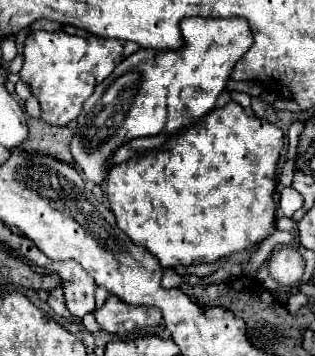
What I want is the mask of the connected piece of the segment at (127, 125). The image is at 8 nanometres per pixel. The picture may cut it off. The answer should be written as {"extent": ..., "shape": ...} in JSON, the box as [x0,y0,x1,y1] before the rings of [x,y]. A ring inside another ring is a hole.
{"extent":[71,17,251,183],"shape":[[[191,17],[183,19],[181,23],[183,33],[183,47],[175,51],[151,51],[151,49],[139,49],[137,53],[125,57],[115,71],[95,87],[93,95],[83,103],[83,111],[77,117],[77,131],[71,139],[71,155],[75,159],[75,165],[81,167],[83,179],[93,183],[103,183],[107,177],[107,163],[111,161],[113,153],[125,145],[131,139],[137,137],[151,137],[161,133],[175,133],[203,115],[207,115],[221,93],[225,91],[225,85],[229,81],[229,73],[233,71],[235,63],[243,57],[247,47],[251,47],[251,31],[247,27],[245,19],[203,19],[203,17]]]}

